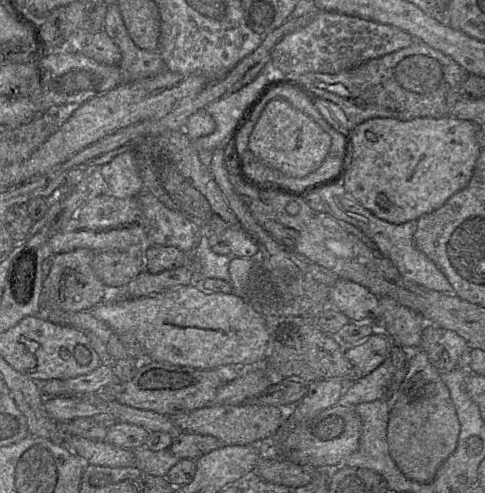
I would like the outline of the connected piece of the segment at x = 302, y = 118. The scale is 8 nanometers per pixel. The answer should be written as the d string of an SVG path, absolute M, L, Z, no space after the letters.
M285 97L271 99L248 142L249 150L267 166L284 175L301 178L320 167L331 146L331 137L312 118L293 108Z

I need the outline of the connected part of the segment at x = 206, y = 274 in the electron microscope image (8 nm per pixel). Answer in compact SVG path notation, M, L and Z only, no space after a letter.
M202 235L194 247L194 260L200 263L201 277L230 283L229 264L233 256L216 254L211 250L208 240L208 235Z

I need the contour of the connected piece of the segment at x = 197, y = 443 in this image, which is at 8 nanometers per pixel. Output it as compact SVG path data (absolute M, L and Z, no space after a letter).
M183 432L173 436L169 451L179 459L197 460L222 445L214 436Z

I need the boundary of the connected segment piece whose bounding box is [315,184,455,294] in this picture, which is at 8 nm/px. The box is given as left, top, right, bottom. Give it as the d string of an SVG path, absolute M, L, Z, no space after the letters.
M342 184L324 187L315 192L328 205L331 215L361 230L377 245L381 253L394 263L405 279L431 290L445 294L455 294L454 288L445 274L415 246L414 234L417 230L417 220L408 221L403 224L392 224L382 220L352 199Z

